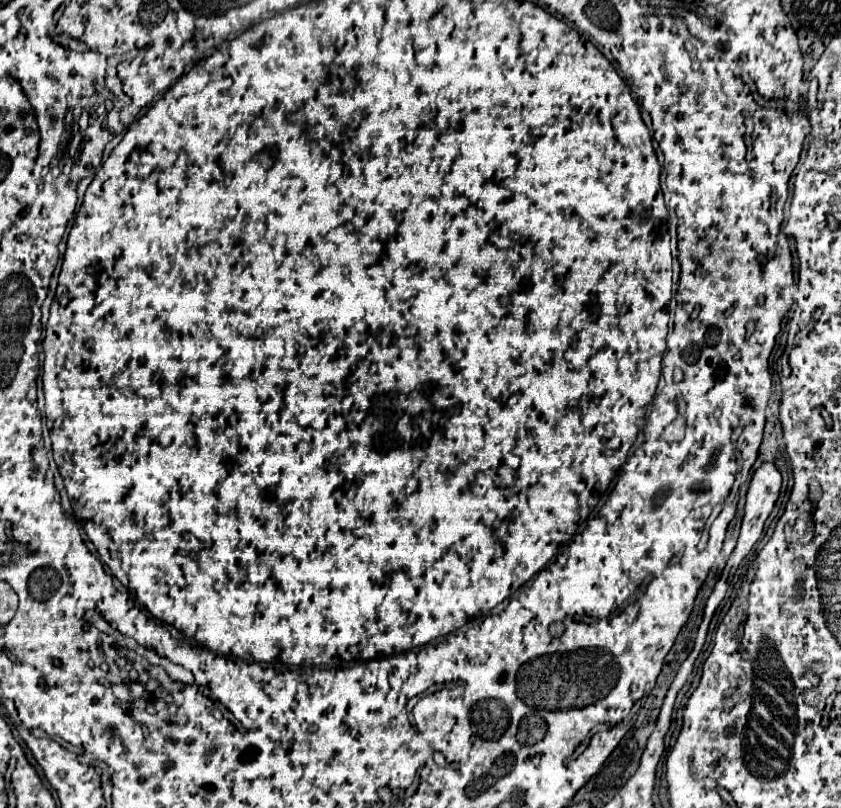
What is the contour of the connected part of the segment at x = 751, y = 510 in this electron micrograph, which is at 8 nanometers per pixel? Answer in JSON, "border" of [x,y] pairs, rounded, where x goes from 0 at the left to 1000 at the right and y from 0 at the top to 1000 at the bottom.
{"border":[[[907,573],[907,575],[898,583],[898,588],[895,588],[895,593],[893,593],[893,600],[891,600],[891,608],[888,608],[888,620],[886,620],[886,640],[883,640],[883,647],[881,647],[881,660],[879,660],[874,682],[869,684],[869,689],[867,689],[867,694],[864,694],[864,699],[862,699],[862,704],[860,704],[860,712],[857,712],[857,717],[853,719],[850,729],[848,729],[848,736],[845,736],[843,744],[841,744],[834,776],[843,776],[843,769],[845,769],[848,759],[850,759],[850,754],[855,751],[855,746],[857,746],[860,739],[862,739],[862,731],[864,731],[864,724],[867,724],[867,712],[874,709],[874,704],[879,702],[879,697],[888,689],[888,684],[893,682],[893,677],[902,670],[902,665],[905,665],[905,660],[907,660],[907,652],[910,652],[910,645],[912,645],[912,640],[917,637],[926,610],[929,610],[929,585],[924,583],[922,573]]]}

